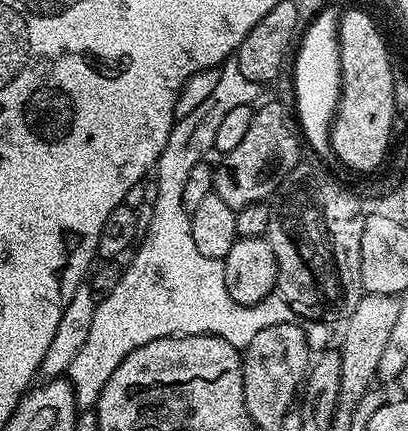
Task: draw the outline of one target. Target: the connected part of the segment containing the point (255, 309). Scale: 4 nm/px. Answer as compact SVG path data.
M234 58L226 61L218 69L219 77L211 88L211 93L192 110L188 116L180 115L171 127L169 142L165 142L165 150L161 150L161 158L153 169L156 178L155 184L159 189L154 189L153 203L155 213L153 222L149 222L149 230L142 237L141 243L134 249L130 257L131 265L123 268L123 277L113 289L109 298L98 301L93 314L93 326L89 326L89 338L85 338L85 346L77 350L77 358L73 358L69 379L71 388L75 392L75 407L79 410L91 410L99 403L99 395L109 382L113 370L133 354L135 348L145 346L154 340L169 338L170 336L220 336L225 342L229 342L235 348L246 350L249 342L261 334L261 330L269 330L269 326L288 323L293 313L283 297L278 294L266 296L256 304L242 304L237 302L229 294L229 286L225 286L225 270L221 260L205 258L197 245L193 243L193 230L191 229L191 214L183 206L185 198L185 182L189 179L189 173L193 166L204 163L203 156L209 153L215 146L215 131L221 126L225 114L237 106L246 104L254 105L255 99L261 92L260 85L249 82L245 74L241 74L241 66Z

